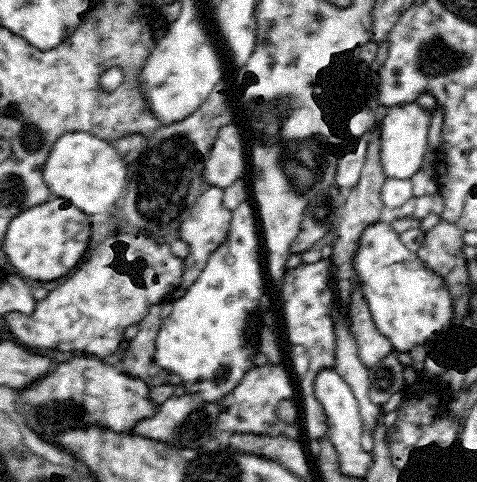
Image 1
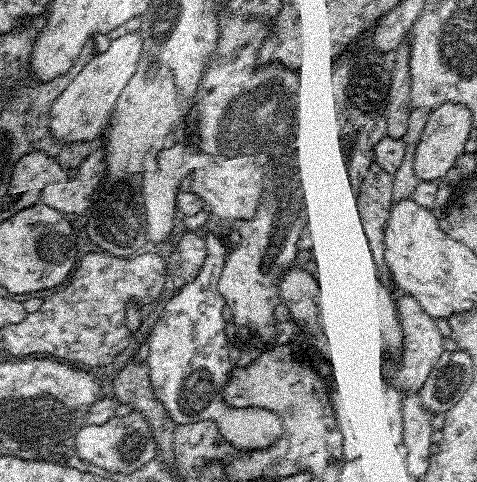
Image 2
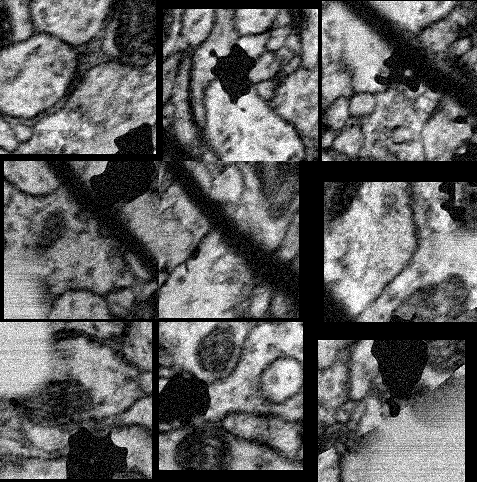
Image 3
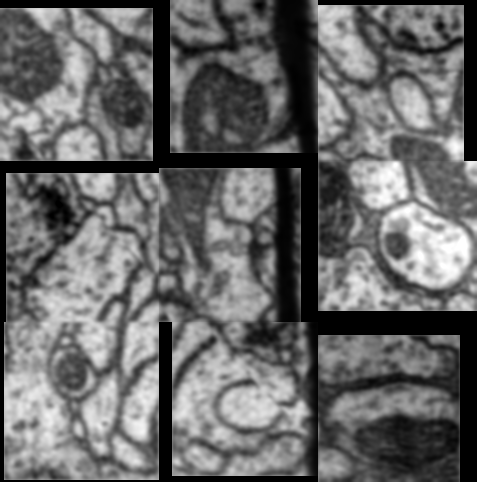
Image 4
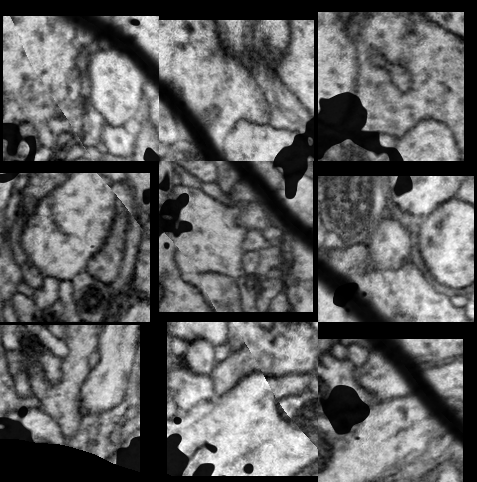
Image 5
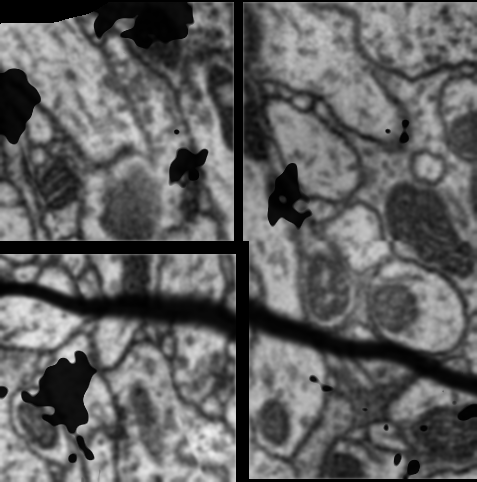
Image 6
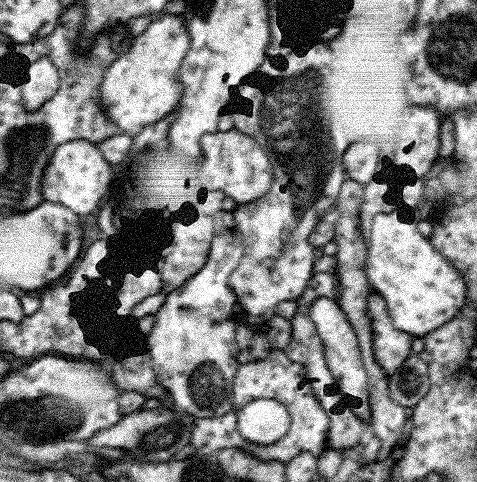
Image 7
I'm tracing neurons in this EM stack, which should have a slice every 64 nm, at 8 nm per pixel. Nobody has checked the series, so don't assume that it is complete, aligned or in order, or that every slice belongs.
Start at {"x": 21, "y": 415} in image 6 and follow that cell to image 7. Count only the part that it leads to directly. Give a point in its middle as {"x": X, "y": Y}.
{"x": 408, "y": 387}

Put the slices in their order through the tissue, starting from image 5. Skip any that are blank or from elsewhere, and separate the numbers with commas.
5, 1, 3, 7, 4, 2, 6

